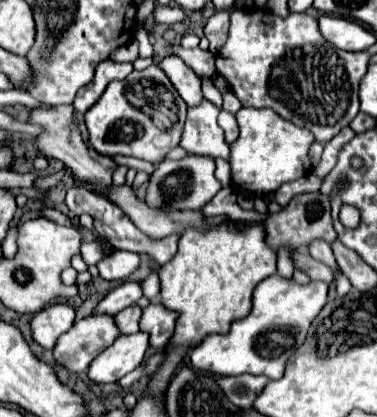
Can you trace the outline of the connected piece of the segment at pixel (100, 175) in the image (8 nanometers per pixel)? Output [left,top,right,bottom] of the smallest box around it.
[30,106,116,188]

